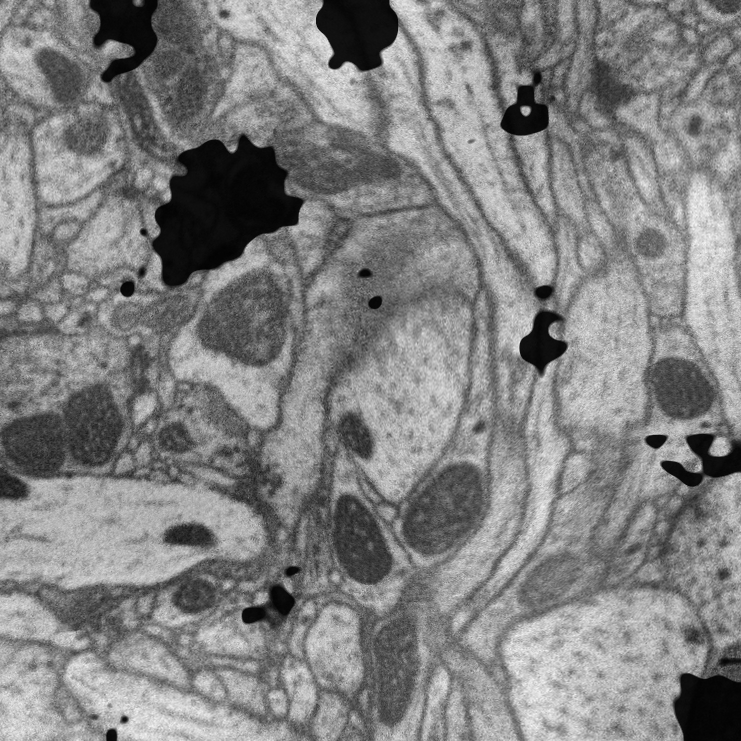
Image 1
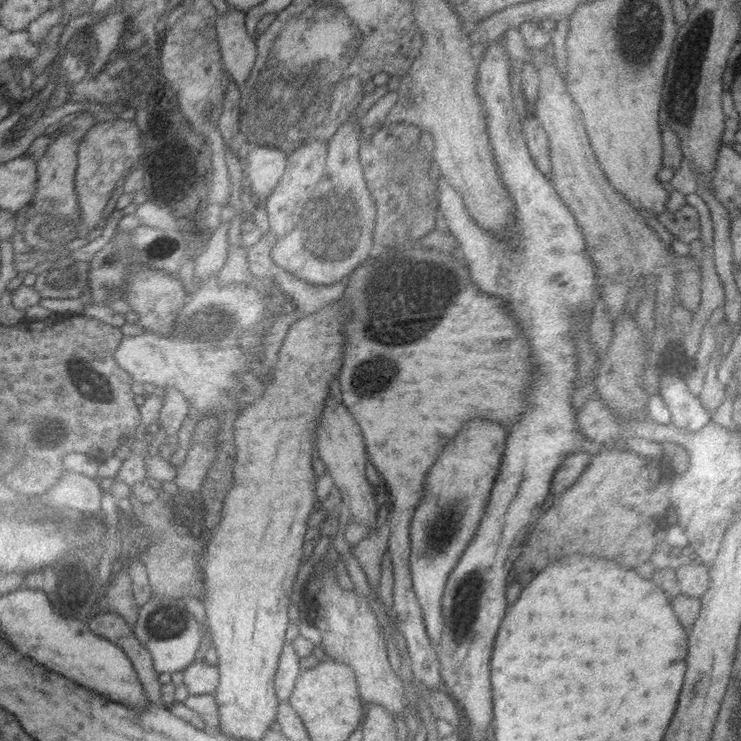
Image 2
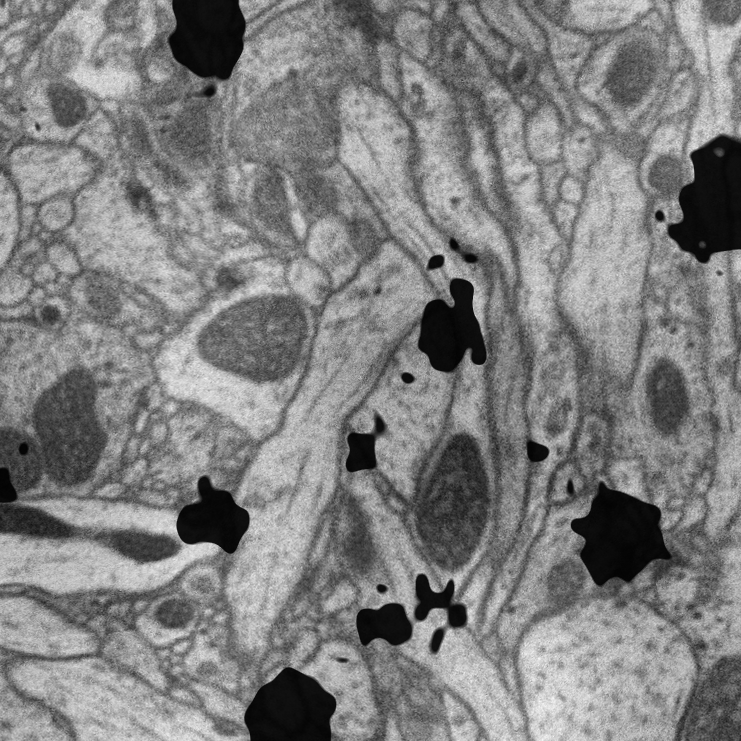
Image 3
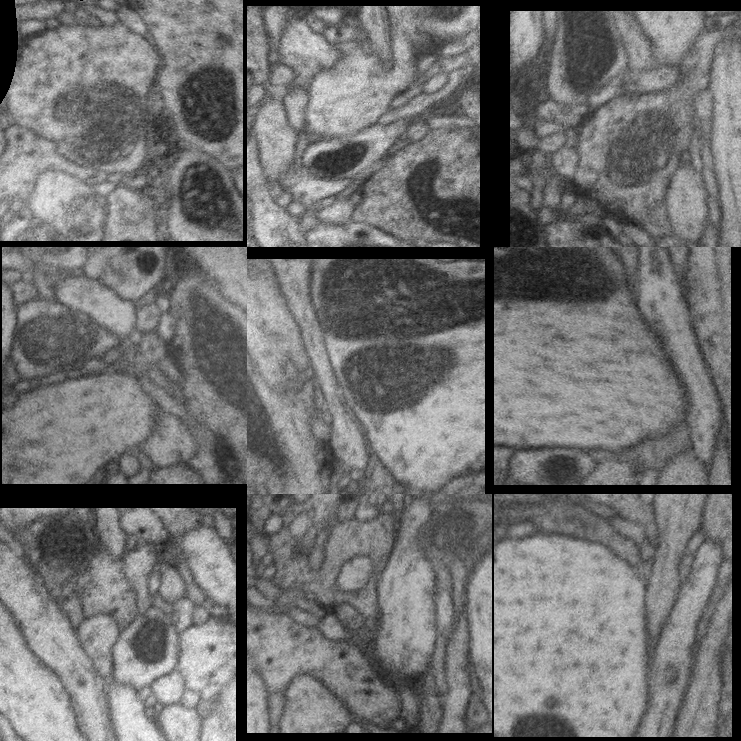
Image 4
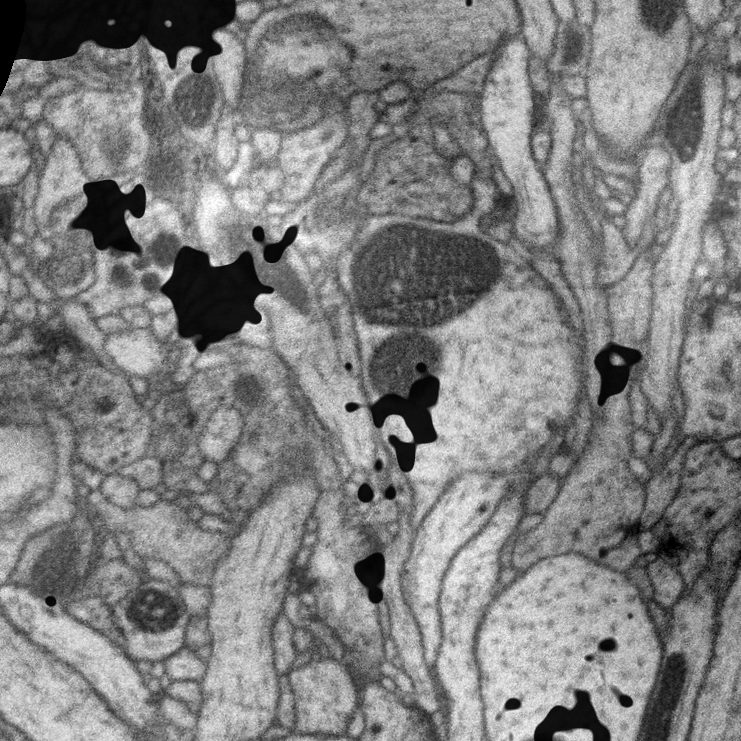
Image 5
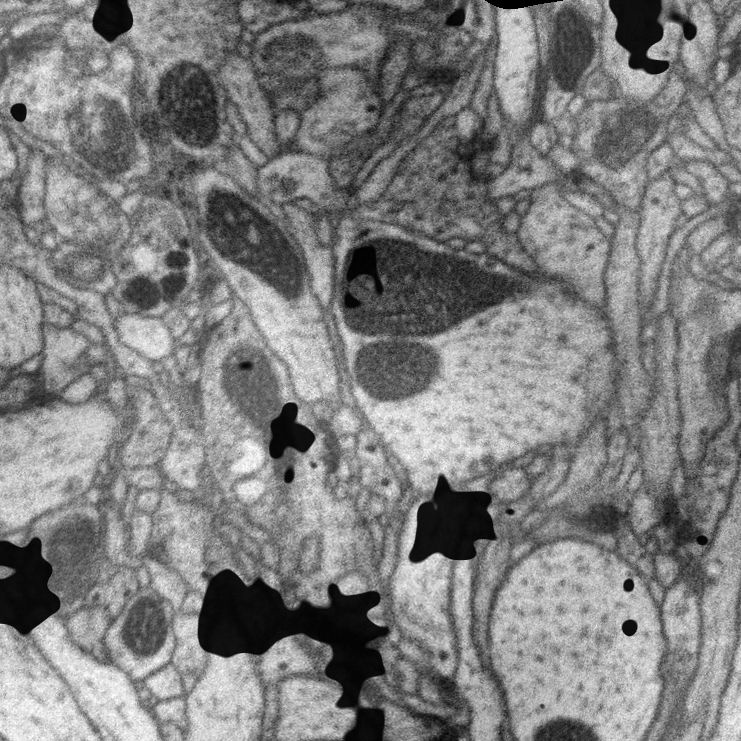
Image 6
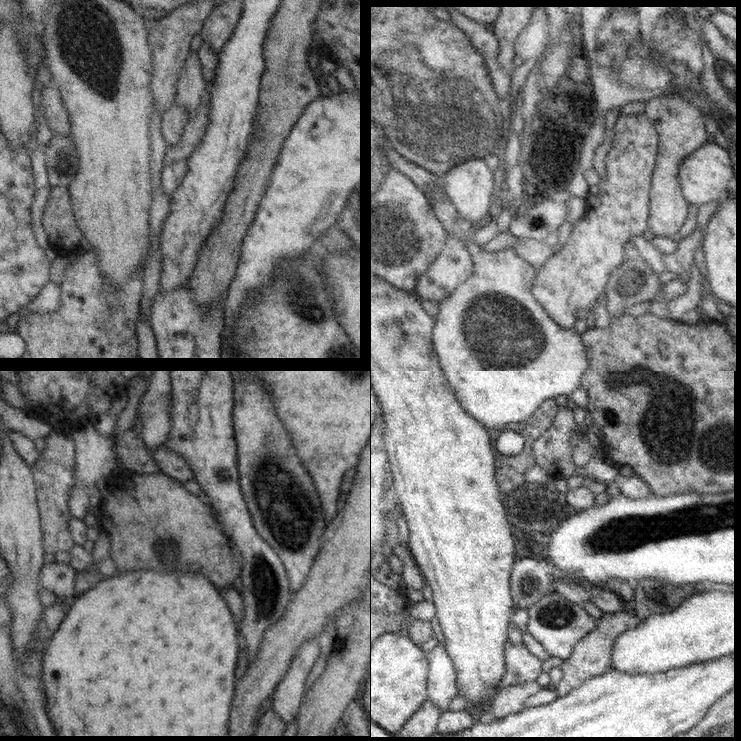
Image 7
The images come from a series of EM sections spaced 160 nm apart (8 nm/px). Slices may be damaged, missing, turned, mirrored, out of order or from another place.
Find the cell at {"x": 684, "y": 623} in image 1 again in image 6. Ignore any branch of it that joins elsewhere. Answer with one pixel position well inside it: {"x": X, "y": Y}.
{"x": 580, "y": 651}

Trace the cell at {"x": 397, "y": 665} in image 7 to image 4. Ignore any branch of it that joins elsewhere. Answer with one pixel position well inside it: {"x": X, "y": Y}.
{"x": 311, "y": 713}

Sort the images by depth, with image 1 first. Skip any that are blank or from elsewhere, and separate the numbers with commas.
1, 3, 7, 2, 5, 6, 4

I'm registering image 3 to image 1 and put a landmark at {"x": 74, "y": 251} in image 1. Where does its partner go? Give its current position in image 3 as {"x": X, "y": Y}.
{"x": 54, "y": 239}

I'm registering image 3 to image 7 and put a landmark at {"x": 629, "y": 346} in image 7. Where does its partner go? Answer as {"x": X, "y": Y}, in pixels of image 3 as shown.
{"x": 98, "y": 344}

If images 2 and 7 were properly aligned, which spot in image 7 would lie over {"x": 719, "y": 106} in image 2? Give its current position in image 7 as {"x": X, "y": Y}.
{"x": 3, "y": 91}

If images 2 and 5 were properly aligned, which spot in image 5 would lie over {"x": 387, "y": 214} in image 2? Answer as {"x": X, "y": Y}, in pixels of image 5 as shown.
{"x": 404, "y": 201}

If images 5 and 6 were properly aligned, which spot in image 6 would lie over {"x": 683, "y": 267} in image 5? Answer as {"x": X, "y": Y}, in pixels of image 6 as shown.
{"x": 688, "y": 263}

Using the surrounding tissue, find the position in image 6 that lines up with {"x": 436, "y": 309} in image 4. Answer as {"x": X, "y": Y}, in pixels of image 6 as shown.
{"x": 449, "y": 305}

